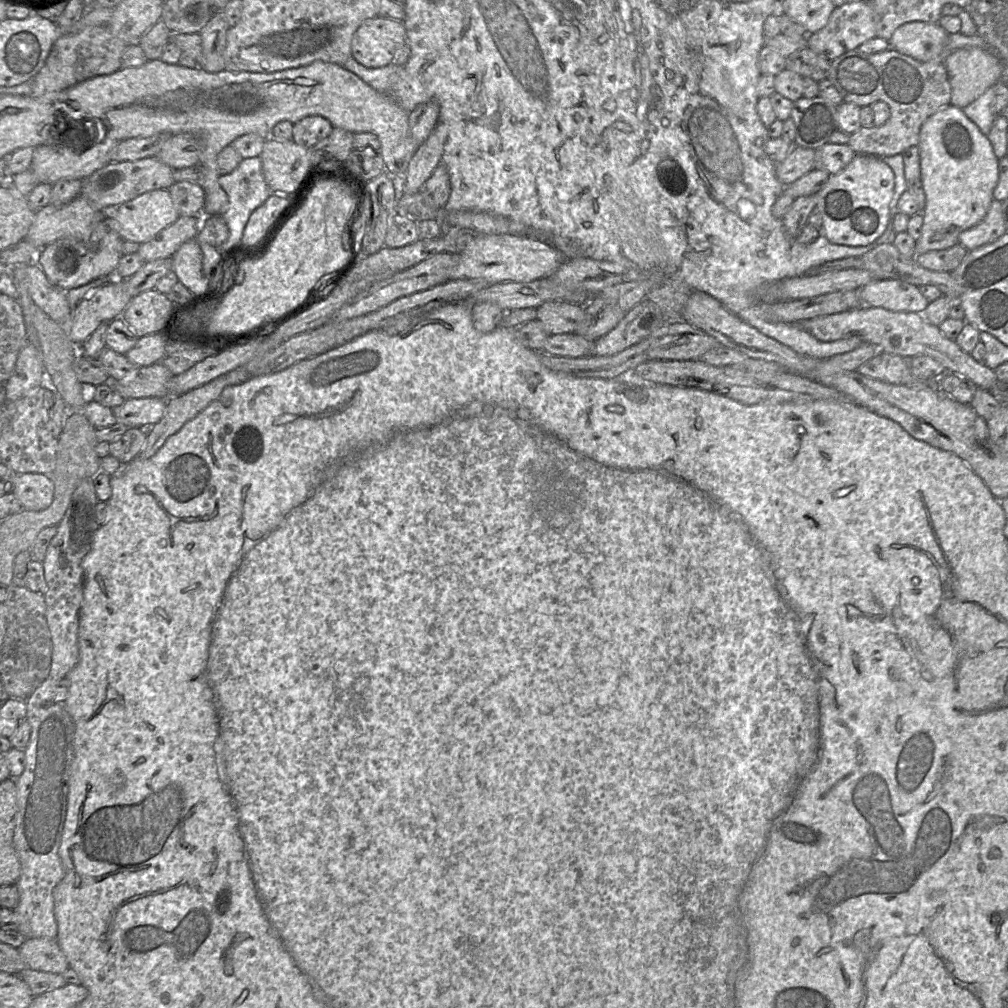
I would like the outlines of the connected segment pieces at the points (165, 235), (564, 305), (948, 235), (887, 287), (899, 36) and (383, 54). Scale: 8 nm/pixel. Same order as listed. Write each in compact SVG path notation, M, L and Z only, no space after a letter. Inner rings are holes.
M179 216L150 241L140 244L137 253L145 262L171 258L186 241L196 238L203 216Z
M547 301L536 309L536 320L549 335L574 333L585 317L584 305L565 301Z
M949 105L922 124L918 143L920 155L920 179L926 195L926 205L922 210L922 234L916 241L917 255L933 250L945 250L959 243L959 235L980 223L986 216L998 183L998 161L987 136L981 133L961 108Z
M873 280L857 291L861 305L882 307L893 312L923 314L929 304L919 287L901 280Z
M910 21L892 34L890 47L921 62L945 60L949 33L939 23Z
M377 16L363 22L355 31L351 53L363 66L379 68L391 64L395 53L405 43L403 22Z

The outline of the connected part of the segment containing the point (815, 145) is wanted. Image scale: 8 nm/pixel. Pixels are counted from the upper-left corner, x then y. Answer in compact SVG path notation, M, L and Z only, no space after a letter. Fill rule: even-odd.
M820 96L814 98L801 97L794 101L790 116L795 124L794 146L816 150L828 143L831 134L838 129L837 106Z

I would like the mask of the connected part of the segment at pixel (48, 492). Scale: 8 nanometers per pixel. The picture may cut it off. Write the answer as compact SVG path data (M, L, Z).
M17 473L14 475L12 493L23 510L41 511L54 500L55 485L50 475L41 473Z

